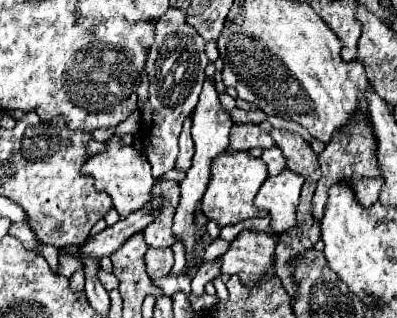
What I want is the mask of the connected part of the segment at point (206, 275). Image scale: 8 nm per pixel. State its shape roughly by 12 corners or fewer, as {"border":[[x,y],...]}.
{"border":[[220,259],[200,265],[192,279],[194,295],[204,295],[204,285],[220,275]]}

